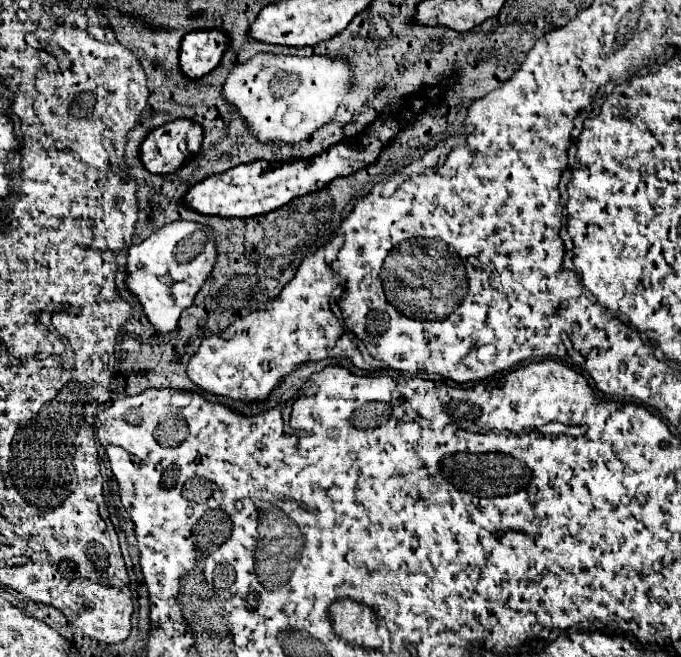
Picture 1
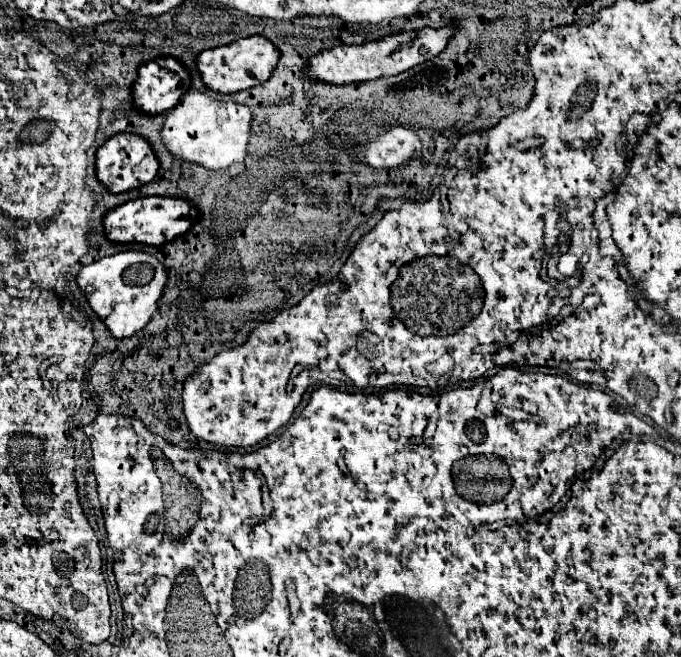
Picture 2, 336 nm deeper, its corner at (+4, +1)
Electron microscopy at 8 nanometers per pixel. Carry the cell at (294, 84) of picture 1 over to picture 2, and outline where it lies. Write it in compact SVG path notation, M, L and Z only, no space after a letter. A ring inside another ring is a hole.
M201 91L183 95L177 107L167 113L161 137L167 149L183 159L195 161L207 169L227 169L231 163L243 163L247 157L247 143L253 135L253 113L249 105L235 101L219 101Z

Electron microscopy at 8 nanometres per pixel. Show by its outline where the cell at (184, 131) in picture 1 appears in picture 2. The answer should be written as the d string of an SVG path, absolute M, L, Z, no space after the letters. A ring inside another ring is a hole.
M117 133L97 149L95 169L99 181L107 185L111 193L123 193L151 183L159 171L159 159L145 137L139 137L135 133Z

